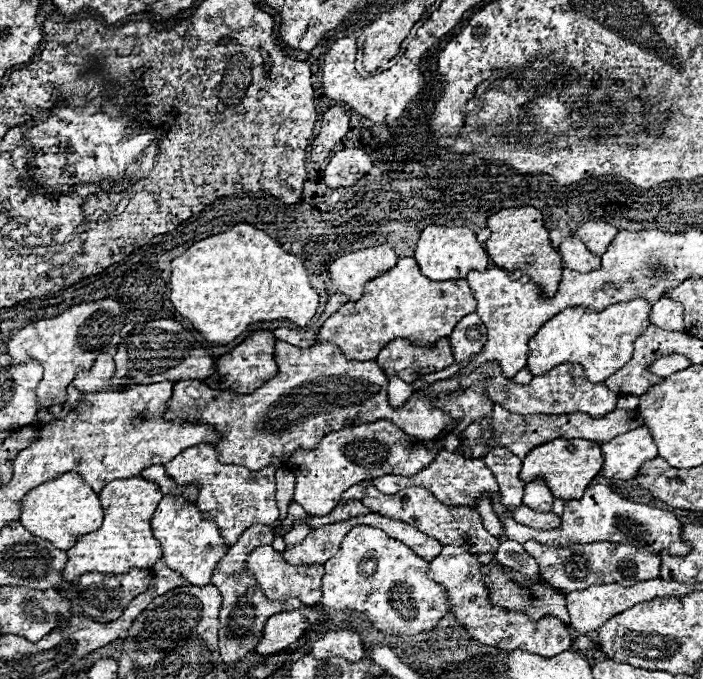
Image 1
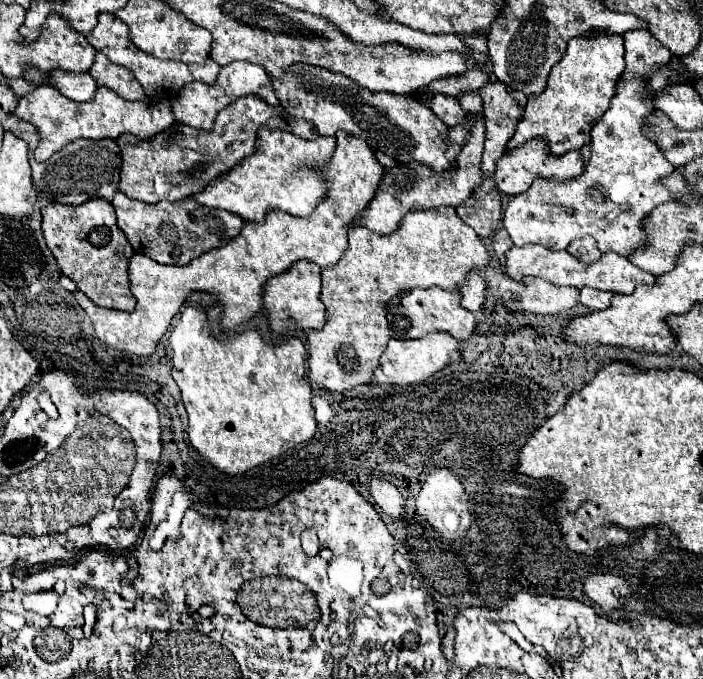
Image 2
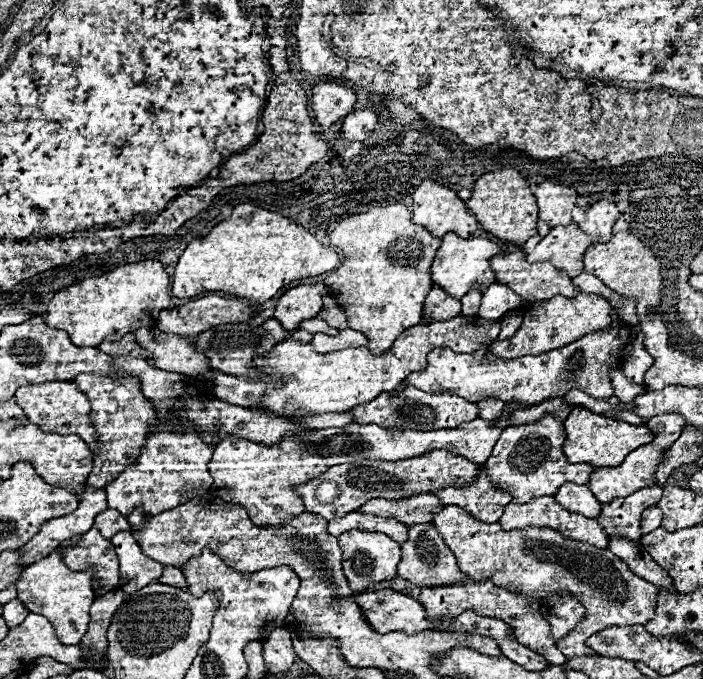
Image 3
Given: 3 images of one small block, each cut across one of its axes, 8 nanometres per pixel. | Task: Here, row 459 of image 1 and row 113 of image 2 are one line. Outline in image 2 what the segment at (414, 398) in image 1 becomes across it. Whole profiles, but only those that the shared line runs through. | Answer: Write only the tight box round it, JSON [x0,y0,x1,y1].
[116,96,318,204]

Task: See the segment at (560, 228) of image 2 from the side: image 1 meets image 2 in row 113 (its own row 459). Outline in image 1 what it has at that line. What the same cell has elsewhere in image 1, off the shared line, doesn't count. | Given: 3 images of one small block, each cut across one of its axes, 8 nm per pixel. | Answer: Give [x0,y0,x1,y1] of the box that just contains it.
[600,426,658,482]

